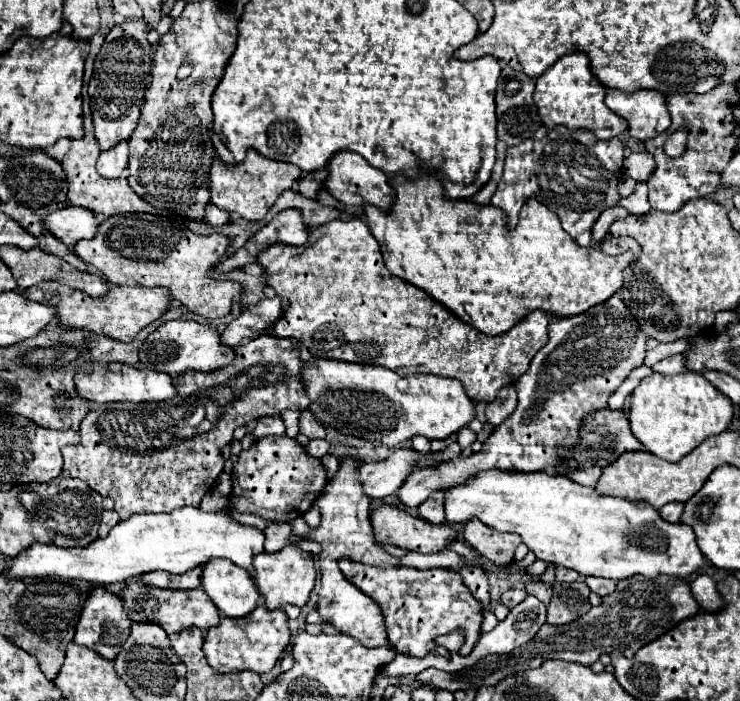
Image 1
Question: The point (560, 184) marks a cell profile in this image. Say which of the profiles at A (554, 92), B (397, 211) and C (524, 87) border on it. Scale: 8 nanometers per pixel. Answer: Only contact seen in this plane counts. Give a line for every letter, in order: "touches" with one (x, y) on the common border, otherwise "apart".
A: touches (582, 128)
B: touches (562, 226)
C: touches (521, 141)

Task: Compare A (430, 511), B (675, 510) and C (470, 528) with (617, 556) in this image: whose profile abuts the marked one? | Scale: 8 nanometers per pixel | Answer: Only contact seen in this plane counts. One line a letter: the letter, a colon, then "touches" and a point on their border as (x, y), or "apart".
A: touches (443, 506)
B: touches (667, 520)
C: touches (494, 528)

